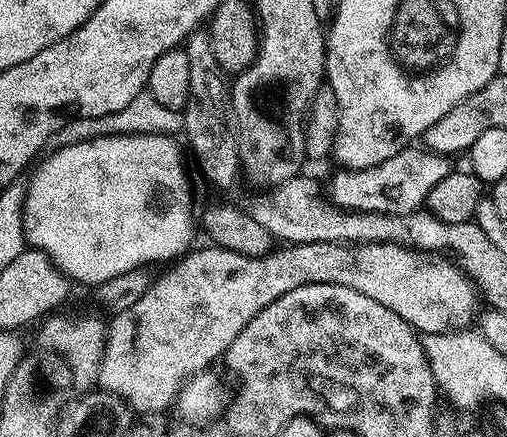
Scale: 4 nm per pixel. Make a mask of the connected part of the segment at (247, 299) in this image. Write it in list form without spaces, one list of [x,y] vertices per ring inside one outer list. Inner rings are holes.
[[[335,241],[333,243],[296,243],[293,245],[279,246],[279,251],[277,249],[271,249],[264,255],[241,255],[240,253],[232,253],[223,247],[215,247],[213,245],[205,246],[200,248],[199,251],[191,250],[189,253],[183,254],[173,264],[175,267],[171,271],[166,272],[159,279],[157,276],[151,282],[150,288],[146,290],[144,297],[140,297],[140,301],[136,301],[136,305],[117,312],[113,316],[115,318],[114,321],[109,322],[106,356],[102,362],[100,383],[105,390],[125,399],[134,408],[135,412],[162,411],[165,407],[173,408],[178,394],[181,393],[185,383],[193,375],[205,372],[209,368],[206,367],[209,363],[214,363],[217,359],[219,362],[232,345],[232,341],[236,341],[240,329],[244,329],[244,325],[248,325],[248,321],[252,321],[252,317],[256,317],[256,313],[260,313],[260,309],[272,305],[272,301],[284,297],[284,293],[292,293],[292,289],[300,289],[304,285],[344,285],[348,289],[356,289],[356,293],[364,293],[364,297],[372,297],[372,301],[380,301],[380,305],[384,305],[384,309],[392,309],[392,313],[404,317],[404,321],[408,321],[408,325],[423,336],[467,330],[473,324],[470,322],[473,321],[474,314],[478,311],[478,301],[480,303],[479,292],[476,290],[470,276],[466,274],[453,258],[447,257],[442,253],[405,247],[401,243],[343,243],[341,241]]]

